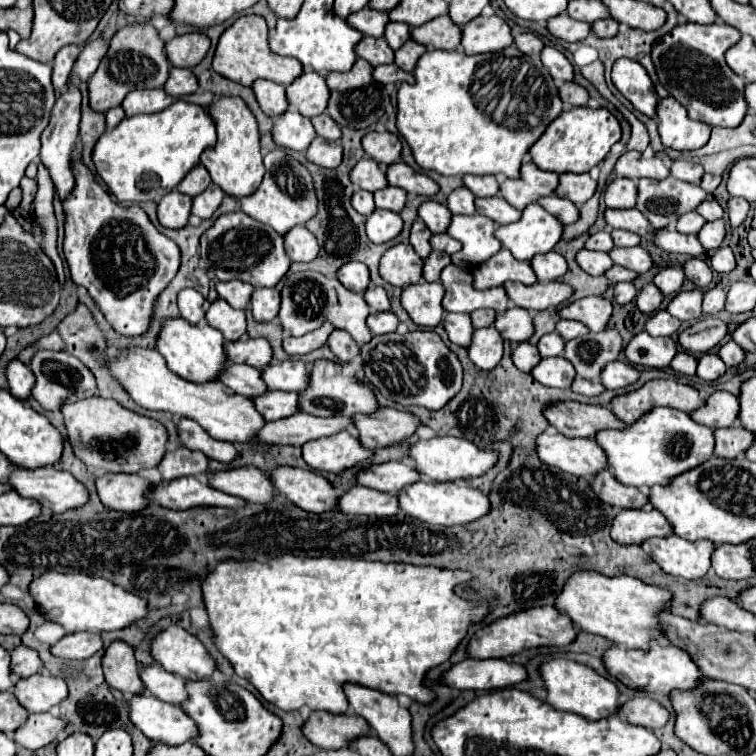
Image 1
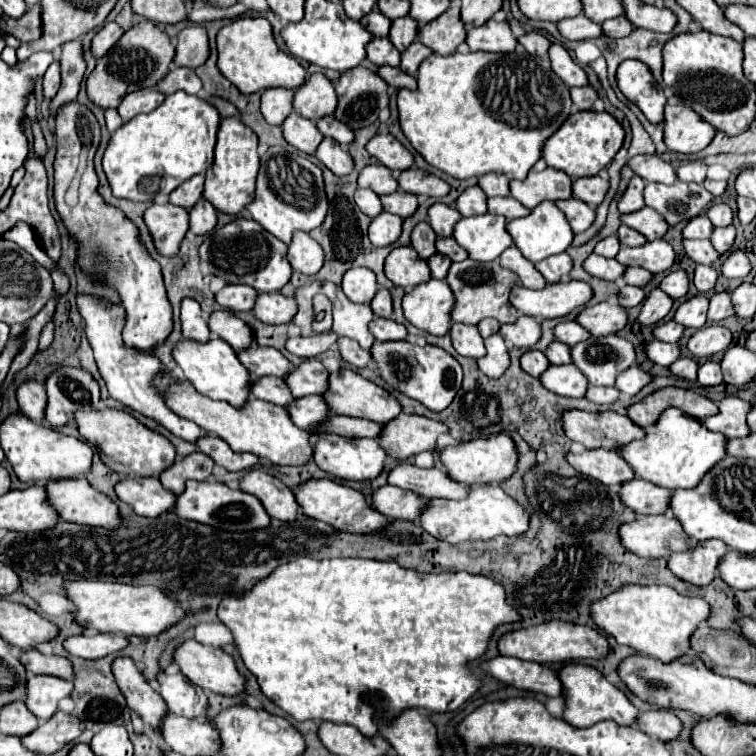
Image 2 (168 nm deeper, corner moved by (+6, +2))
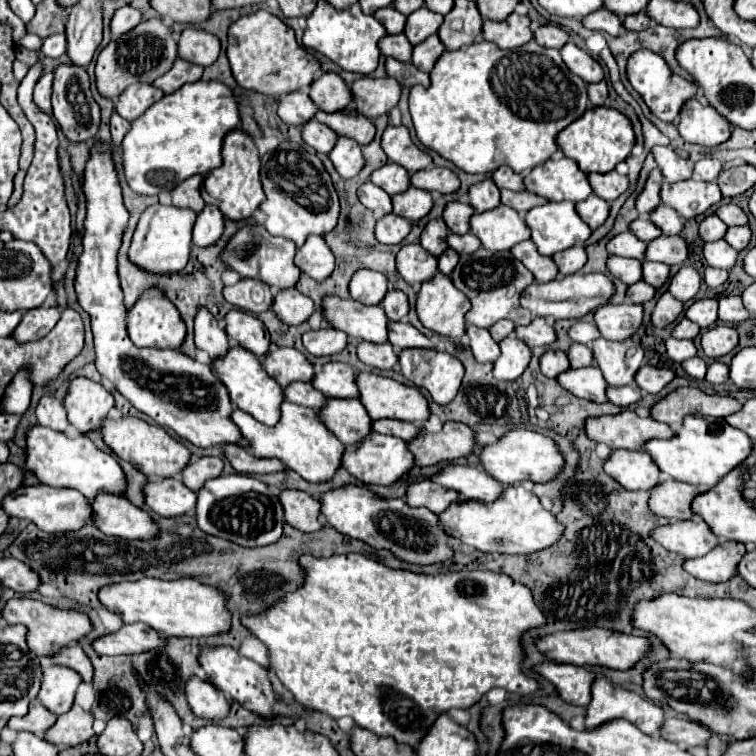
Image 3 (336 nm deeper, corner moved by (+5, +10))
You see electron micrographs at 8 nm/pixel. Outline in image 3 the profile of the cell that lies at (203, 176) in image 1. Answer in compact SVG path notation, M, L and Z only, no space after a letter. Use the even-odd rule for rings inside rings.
M190 176L190 180L184 180L182 184L178 184L178 188L174 188L172 194L172 204L178 208L192 208L194 212L200 212L204 208L204 200L200 196L200 184L202 184L202 176Z

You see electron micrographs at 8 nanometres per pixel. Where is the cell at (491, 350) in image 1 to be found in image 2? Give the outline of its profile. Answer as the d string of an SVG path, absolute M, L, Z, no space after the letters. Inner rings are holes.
M493 334L485 340L485 348L487 356L477 360L481 372L489 378L501 378L509 368L509 348L505 346L505 340L499 334Z

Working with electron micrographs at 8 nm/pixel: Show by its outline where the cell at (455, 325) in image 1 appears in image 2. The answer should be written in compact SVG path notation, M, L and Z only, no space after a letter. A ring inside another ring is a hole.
M453 324L449 334L451 334L455 350L461 356L479 360L479 358L483 358L487 354L485 346L483 346L483 338L481 338L477 328L469 328L467 324Z

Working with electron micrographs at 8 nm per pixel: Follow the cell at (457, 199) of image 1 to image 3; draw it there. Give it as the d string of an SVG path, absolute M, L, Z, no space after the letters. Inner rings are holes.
M482 180L470 186L468 198L470 198L470 206L476 212L484 212L500 204L500 190L496 188L496 184L492 184L492 180Z

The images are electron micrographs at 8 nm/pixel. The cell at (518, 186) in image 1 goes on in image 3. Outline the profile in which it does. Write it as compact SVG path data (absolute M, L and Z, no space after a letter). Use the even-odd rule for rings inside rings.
M570 158L546 160L524 176L526 190L550 202L580 202L592 194L586 174Z

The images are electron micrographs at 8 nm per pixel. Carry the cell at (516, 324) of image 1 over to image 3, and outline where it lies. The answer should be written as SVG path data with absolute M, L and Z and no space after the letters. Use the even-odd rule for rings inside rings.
M534 318L528 326L516 326L514 334L528 346L548 346L556 340L554 328L544 318Z

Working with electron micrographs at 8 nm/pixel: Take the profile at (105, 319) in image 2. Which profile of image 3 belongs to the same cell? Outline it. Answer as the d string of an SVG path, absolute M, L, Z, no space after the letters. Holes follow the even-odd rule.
M98 144L84 172L84 192L88 214L84 220L82 254L76 272L78 304L92 318L96 368L108 378L116 390L142 414L150 416L158 426L174 430L180 438L194 446L208 448L220 444L242 442L238 426L230 420L230 398L224 384L212 374L208 364L200 364L178 350L136 348L126 332L126 304L116 272L116 254L122 242L122 232L128 222L128 210L122 204L122 190L116 178L110 148Z

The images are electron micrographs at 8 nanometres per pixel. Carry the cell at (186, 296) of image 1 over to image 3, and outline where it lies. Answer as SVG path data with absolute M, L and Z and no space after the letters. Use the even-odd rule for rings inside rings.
M198 308L194 316L194 342L198 348L206 350L210 358L224 356L230 348L230 338L226 336L224 328L220 328L218 320L206 312L206 308Z

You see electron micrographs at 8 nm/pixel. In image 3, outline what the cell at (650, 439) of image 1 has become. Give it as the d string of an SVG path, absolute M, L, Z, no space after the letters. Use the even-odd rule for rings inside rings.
M700 414L684 416L682 430L678 430L672 438L666 440L648 440L644 450L652 456L654 464L658 464L660 474L664 478L688 482L700 488L714 486L730 468L738 466L750 452L752 440L738 428L726 424L726 420L704 418Z

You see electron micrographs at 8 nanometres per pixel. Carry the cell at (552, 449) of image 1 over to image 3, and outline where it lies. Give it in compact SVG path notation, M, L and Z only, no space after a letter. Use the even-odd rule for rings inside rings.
M612 450L604 472L626 490L650 490L658 484L658 468L644 450Z

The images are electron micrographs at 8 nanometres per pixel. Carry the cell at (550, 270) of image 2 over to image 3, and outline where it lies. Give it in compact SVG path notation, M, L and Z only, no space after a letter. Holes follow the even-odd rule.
M576 244L574 248L568 248L566 252L556 252L552 260L558 266L560 274L574 274L586 264L586 252L582 244Z

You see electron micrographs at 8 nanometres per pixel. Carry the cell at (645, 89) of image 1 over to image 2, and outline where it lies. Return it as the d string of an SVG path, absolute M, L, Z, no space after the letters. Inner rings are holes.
M625 60L617 70L617 84L627 100L637 104L649 122L661 124L667 98L657 86L647 64L639 60Z

